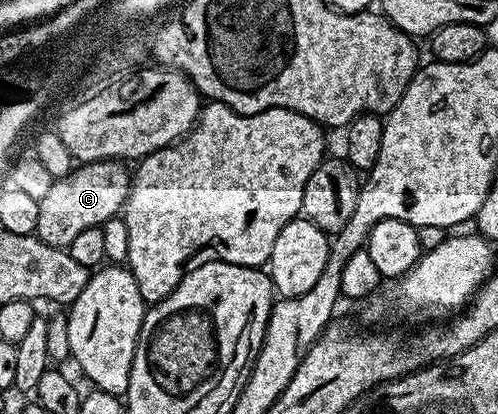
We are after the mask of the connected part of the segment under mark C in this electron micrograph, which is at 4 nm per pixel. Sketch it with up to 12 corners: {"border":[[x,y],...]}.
{"border":[[93,160],[55,179],[34,235],[70,249],[122,213],[132,173]]}

